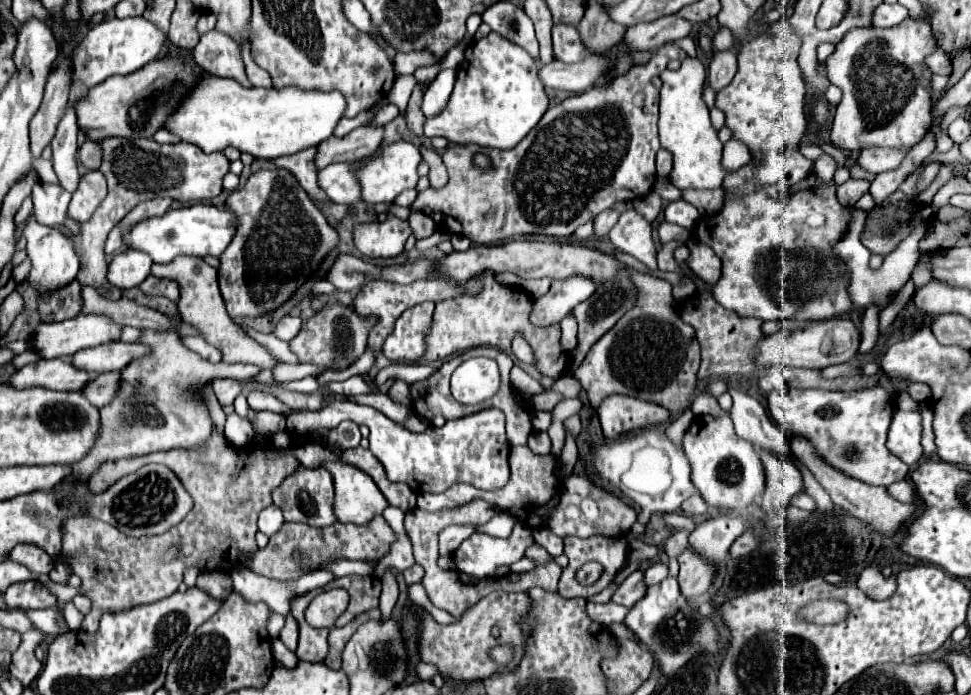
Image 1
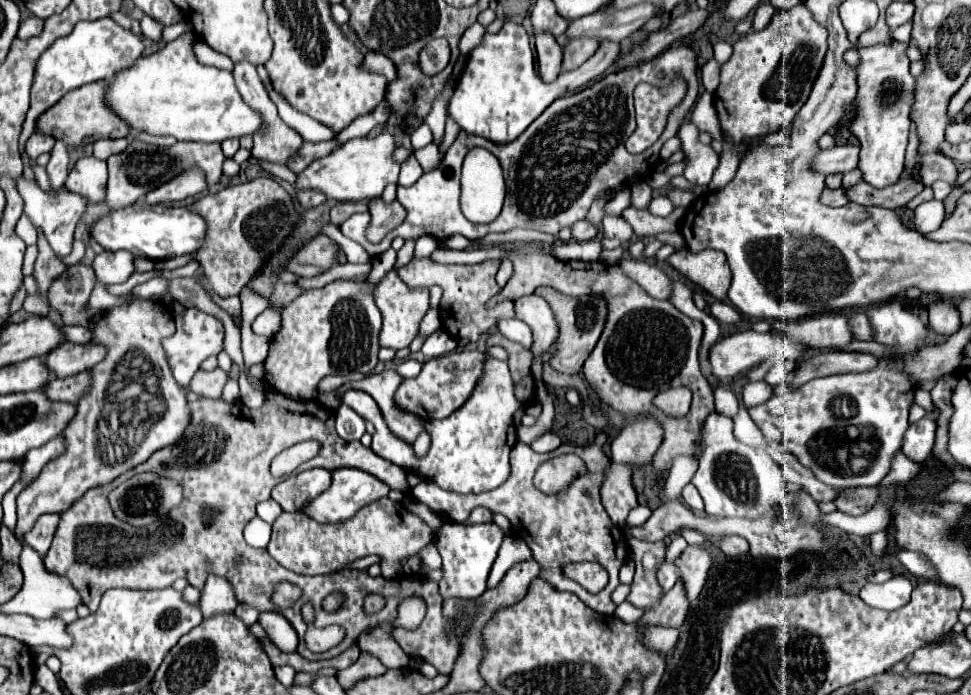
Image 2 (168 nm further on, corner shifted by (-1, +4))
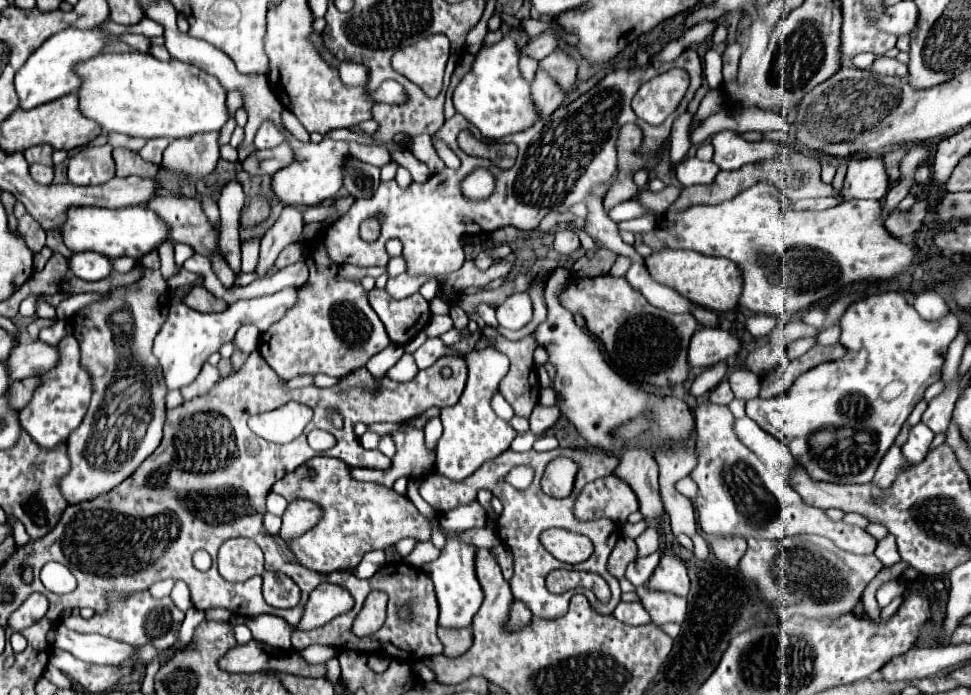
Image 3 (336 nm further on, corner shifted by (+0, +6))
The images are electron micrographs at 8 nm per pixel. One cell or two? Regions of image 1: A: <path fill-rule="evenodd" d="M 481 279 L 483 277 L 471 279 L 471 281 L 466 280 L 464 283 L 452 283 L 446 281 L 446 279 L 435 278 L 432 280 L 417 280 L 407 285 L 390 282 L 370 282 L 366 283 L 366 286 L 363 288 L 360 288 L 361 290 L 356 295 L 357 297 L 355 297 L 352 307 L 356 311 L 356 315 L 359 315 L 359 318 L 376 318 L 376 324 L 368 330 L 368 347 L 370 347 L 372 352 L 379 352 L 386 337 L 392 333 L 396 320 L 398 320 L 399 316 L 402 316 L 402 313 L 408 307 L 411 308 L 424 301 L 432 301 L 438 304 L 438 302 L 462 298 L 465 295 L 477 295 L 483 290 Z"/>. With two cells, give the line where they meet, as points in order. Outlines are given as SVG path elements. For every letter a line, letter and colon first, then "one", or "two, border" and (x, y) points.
A: one

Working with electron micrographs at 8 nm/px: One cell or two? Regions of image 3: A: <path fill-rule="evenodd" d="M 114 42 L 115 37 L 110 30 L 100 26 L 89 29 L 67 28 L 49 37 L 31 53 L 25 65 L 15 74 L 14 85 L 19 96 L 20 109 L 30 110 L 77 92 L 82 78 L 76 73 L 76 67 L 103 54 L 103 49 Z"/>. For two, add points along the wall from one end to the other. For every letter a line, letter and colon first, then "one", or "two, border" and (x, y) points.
A: one

